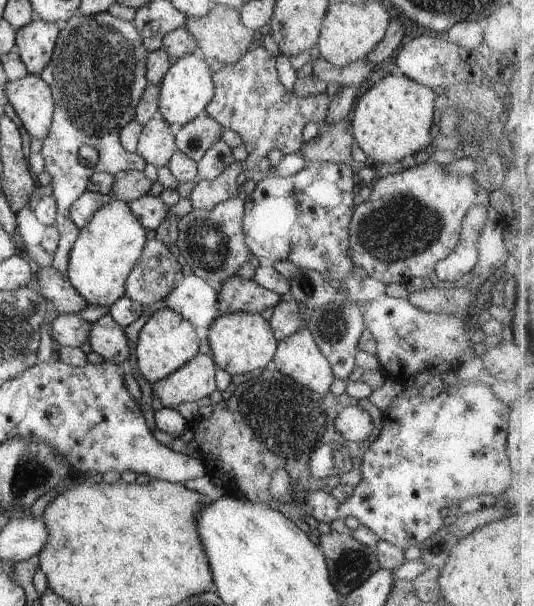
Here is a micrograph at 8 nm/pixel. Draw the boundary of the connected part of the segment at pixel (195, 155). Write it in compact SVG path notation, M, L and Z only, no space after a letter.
M198 114L175 136L177 149L197 162L222 135L223 127L213 118Z

